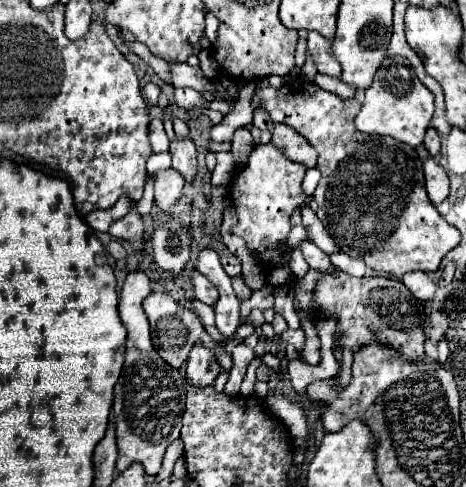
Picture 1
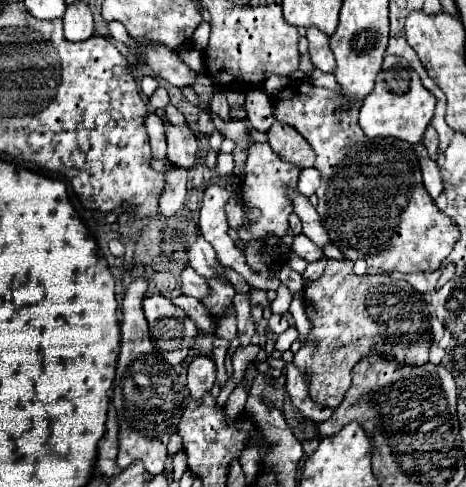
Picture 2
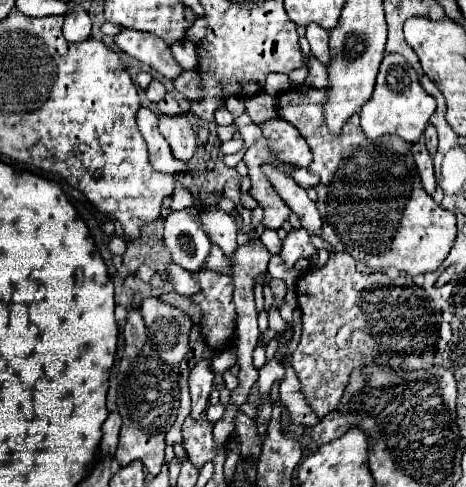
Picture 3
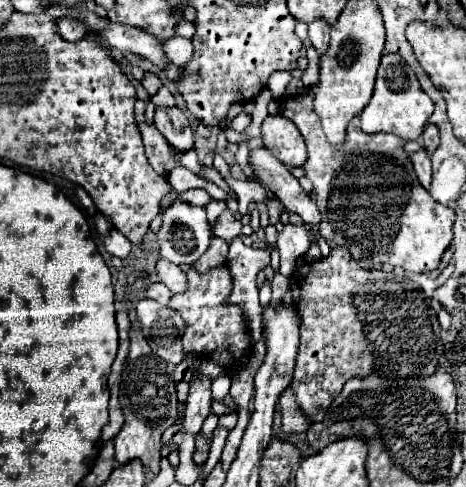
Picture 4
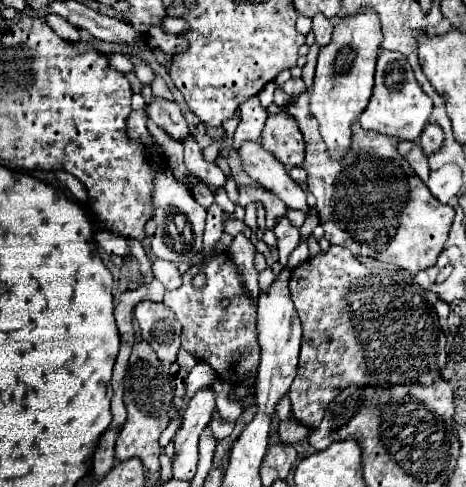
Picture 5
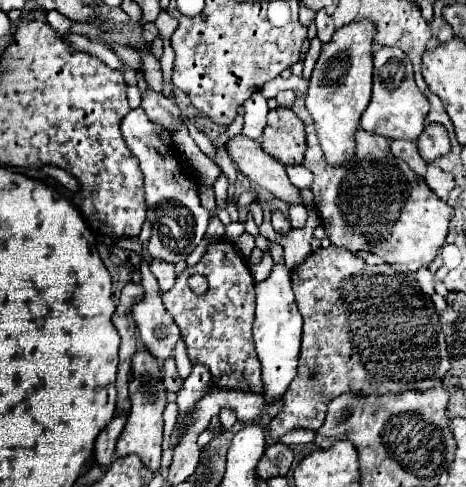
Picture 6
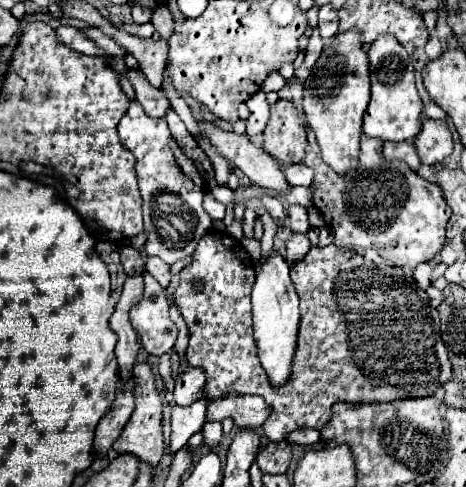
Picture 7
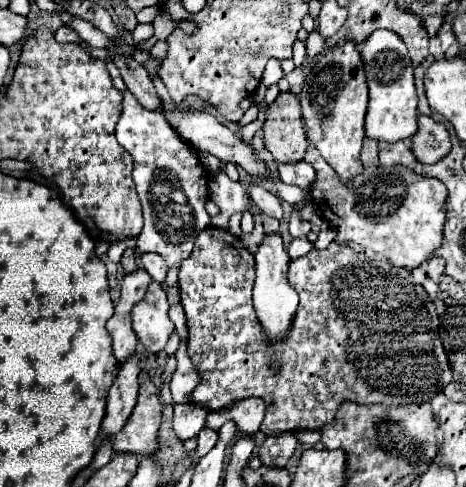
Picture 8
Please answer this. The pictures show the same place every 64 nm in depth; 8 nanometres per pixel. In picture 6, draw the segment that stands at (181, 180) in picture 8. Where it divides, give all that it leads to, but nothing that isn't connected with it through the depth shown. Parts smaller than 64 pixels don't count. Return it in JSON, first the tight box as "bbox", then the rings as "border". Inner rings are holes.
{"bbox":[120,108,210,264],"border":[[[142,108],[130,110],[124,116],[120,128],[128,148],[140,160],[140,168],[144,172],[148,220],[154,224],[152,238],[148,242],[148,254],[152,258],[172,262],[172,264],[186,260],[192,254],[192,250],[202,242],[210,220],[210,212],[200,206],[198,182],[182,166],[178,154],[160,142],[156,132],[160,124],[154,124],[152,120],[148,120]]]}

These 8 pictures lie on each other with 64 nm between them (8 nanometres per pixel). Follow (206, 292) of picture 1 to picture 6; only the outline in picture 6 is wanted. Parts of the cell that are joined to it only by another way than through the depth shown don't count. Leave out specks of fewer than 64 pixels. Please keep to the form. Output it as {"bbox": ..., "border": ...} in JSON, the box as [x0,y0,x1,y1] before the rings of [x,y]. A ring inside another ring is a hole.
{"bbox":[150,260,176,292],"border":[[[152,260],[150,270],[156,276],[162,292],[166,292],[166,290],[170,290],[174,286],[174,282],[176,282],[176,270],[174,270],[172,264],[162,262],[162,260]]]}

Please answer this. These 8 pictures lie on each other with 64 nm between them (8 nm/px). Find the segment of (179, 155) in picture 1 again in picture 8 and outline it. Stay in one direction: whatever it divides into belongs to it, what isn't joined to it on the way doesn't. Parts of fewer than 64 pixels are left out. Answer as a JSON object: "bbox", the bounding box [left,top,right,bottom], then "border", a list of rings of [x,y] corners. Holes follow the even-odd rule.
{"bbox":[114,56,162,110],"border":[[[114,56],[114,64],[122,72],[122,78],[128,86],[128,90],[138,98],[138,102],[148,110],[160,110],[162,100],[156,94],[156,88],[142,64],[138,64],[132,56]]]}

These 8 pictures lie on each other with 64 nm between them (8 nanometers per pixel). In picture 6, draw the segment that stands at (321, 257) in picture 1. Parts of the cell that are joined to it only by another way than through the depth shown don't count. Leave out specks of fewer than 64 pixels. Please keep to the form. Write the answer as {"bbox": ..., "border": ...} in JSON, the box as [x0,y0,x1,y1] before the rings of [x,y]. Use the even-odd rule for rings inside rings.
{"bbox":[272,210,292,236],"border":[[[274,210],[274,212],[272,212],[272,226],[274,226],[274,230],[276,230],[280,236],[284,236],[284,234],[288,234],[288,232],[292,230],[288,218],[286,218],[280,210]]]}

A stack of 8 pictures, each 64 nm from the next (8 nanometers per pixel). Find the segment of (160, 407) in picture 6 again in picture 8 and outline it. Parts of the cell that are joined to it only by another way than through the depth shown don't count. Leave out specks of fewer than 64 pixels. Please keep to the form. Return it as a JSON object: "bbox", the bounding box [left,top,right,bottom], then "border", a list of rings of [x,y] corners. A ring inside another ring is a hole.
{"bbox":[112,370,162,456],"border":[[[140,370],[138,382],[140,382],[138,404],[132,416],[128,418],[126,426],[112,440],[112,448],[116,452],[154,456],[160,450],[158,428],[162,422],[162,404],[158,388],[152,384],[146,370]]]}

